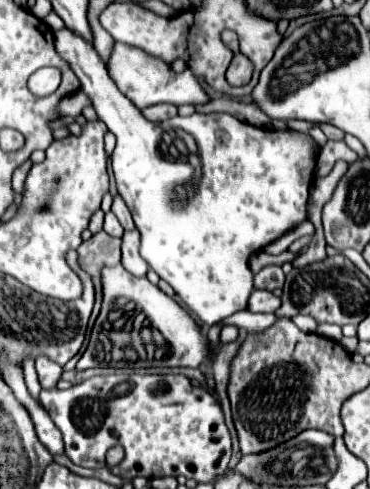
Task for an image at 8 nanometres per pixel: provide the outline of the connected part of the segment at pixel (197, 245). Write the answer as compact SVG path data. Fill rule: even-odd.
M63 29L55 33L55 47L77 75L81 91L91 97L97 117L107 123L109 131L117 137L117 147L111 155L111 167L117 181L117 191L133 213L135 227L141 233L141 257L163 281L173 287L175 295L185 303L185 307L205 325L211 327L245 309L253 291L253 273L247 265L249 255L307 221L307 199L315 169L317 143L305 133L290 129L261 129L227 113L193 113L189 117L173 117L161 123L151 123L117 89L115 81L111 81L107 73L105 63L87 41L69 29ZM175 129L179 129L179 133L191 135L193 145L183 141L181 135L171 137L169 133Z

